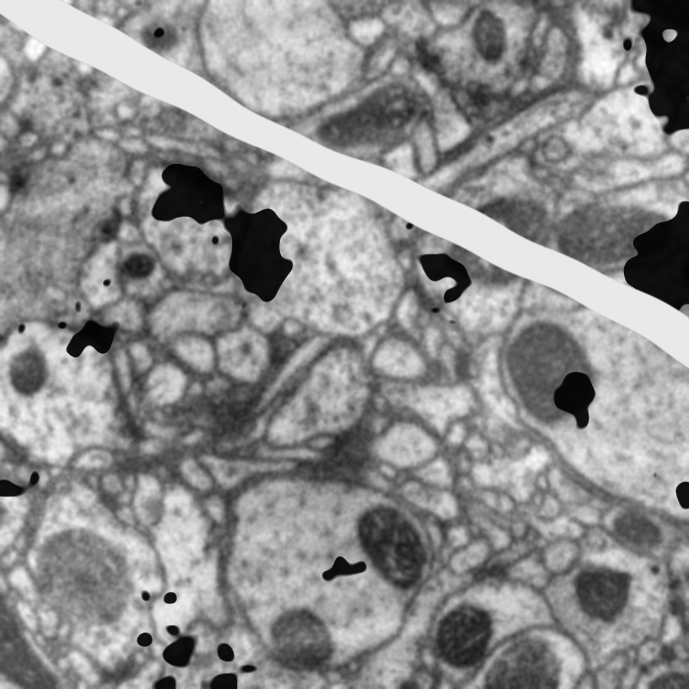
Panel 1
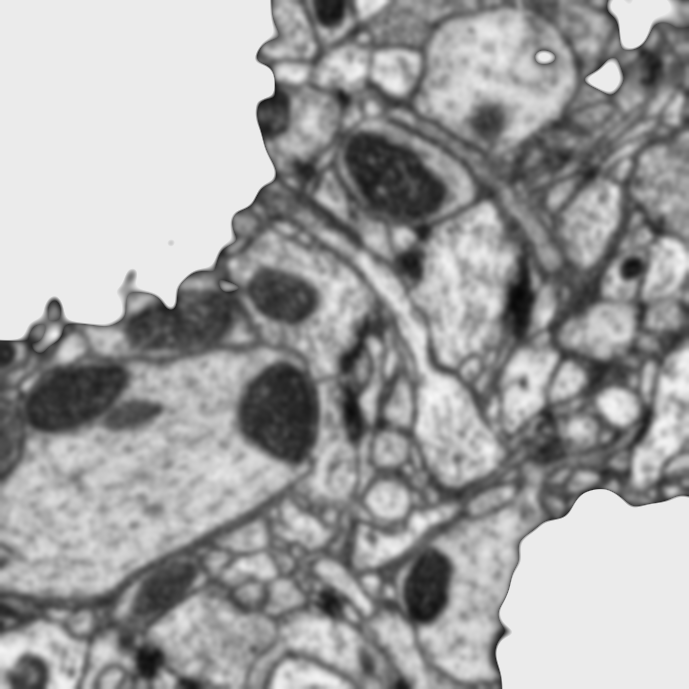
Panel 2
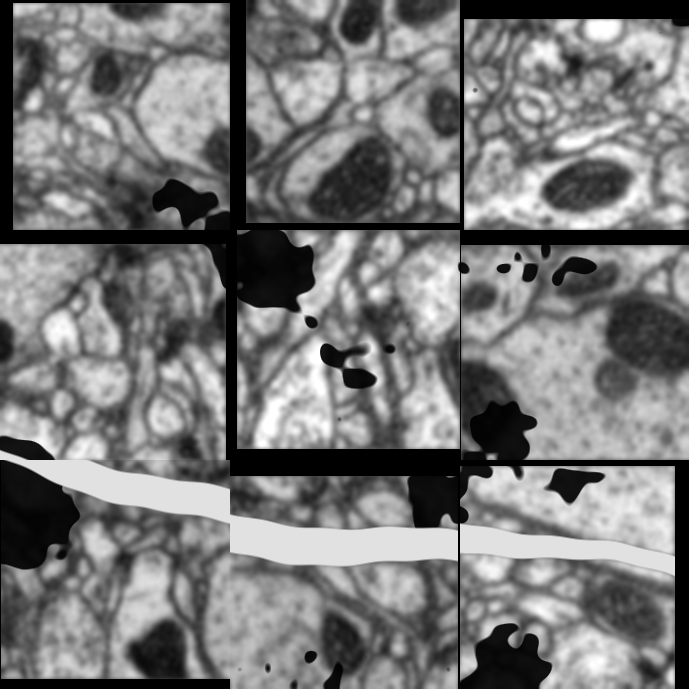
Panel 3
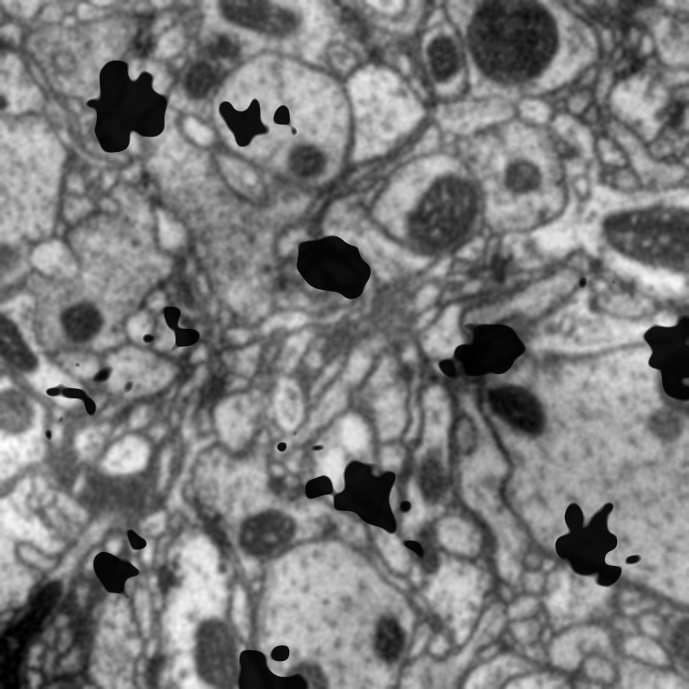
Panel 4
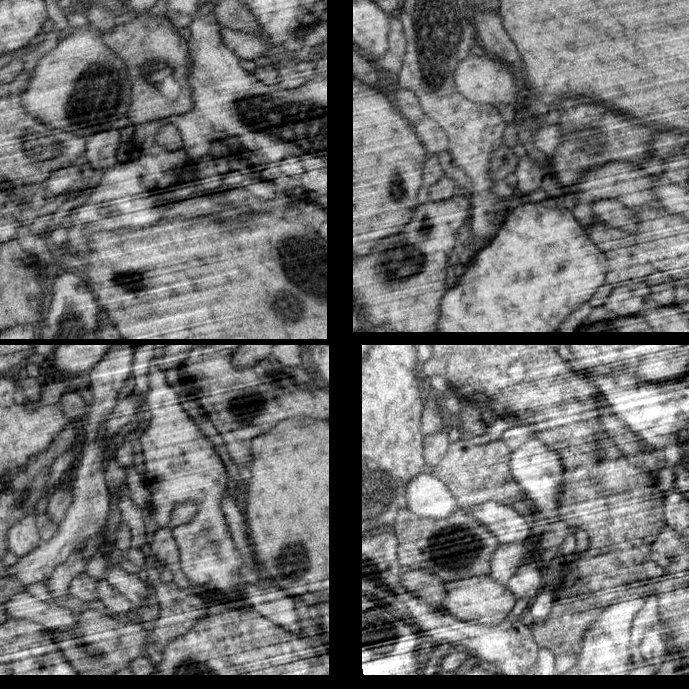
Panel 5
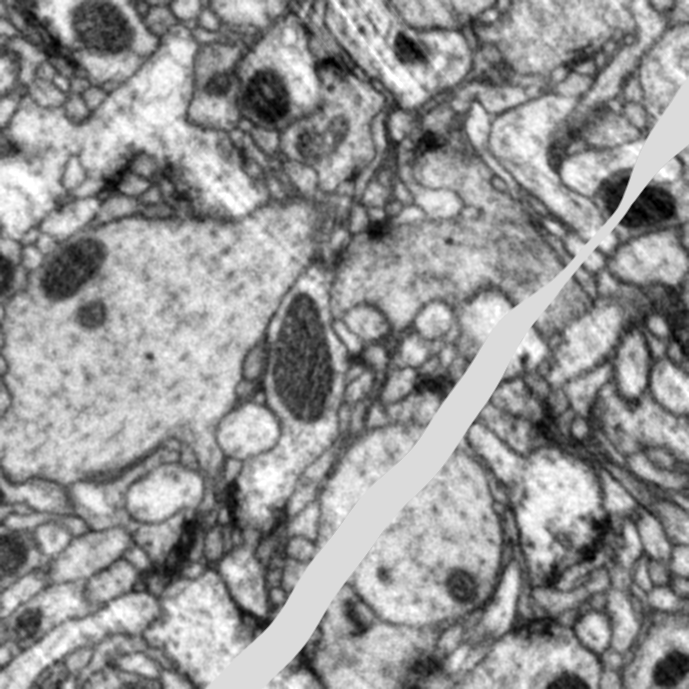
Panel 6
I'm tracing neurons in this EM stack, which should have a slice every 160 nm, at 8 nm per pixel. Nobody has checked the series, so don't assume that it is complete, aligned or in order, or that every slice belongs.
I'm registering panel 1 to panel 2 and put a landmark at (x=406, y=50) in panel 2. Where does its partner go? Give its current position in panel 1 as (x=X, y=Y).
(x=349, y=14)

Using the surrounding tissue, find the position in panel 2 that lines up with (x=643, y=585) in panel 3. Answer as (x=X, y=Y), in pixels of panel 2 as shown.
(x=119, y=587)

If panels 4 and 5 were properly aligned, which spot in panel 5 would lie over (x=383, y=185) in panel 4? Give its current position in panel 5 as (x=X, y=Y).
(x=16, y=74)

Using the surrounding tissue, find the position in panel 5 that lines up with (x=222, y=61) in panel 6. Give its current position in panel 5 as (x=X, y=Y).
(x=155, y=58)

